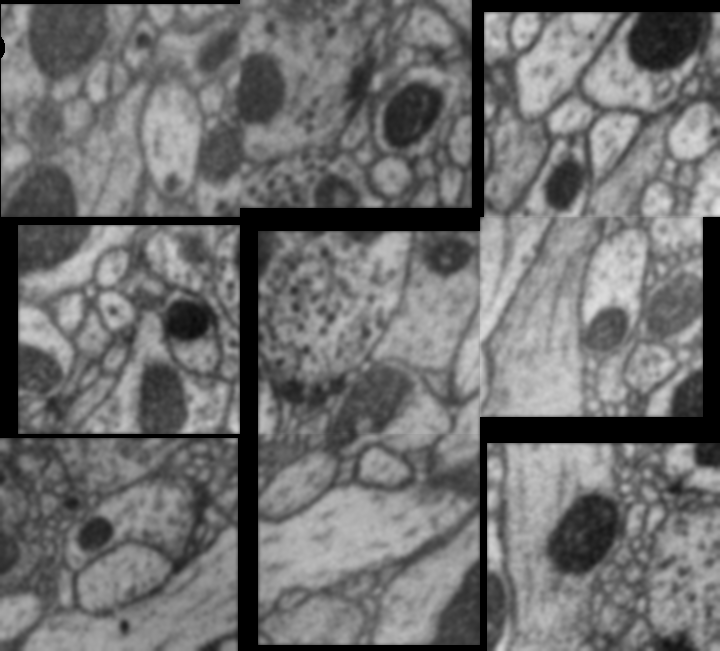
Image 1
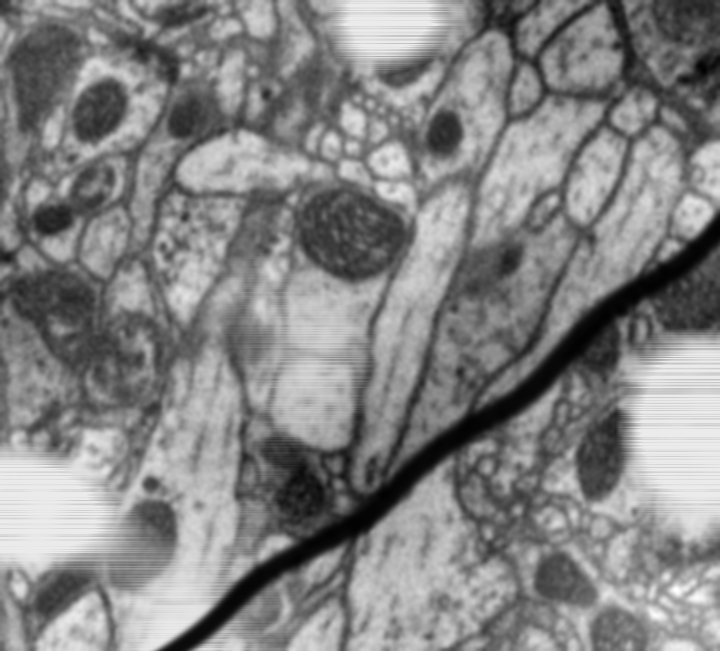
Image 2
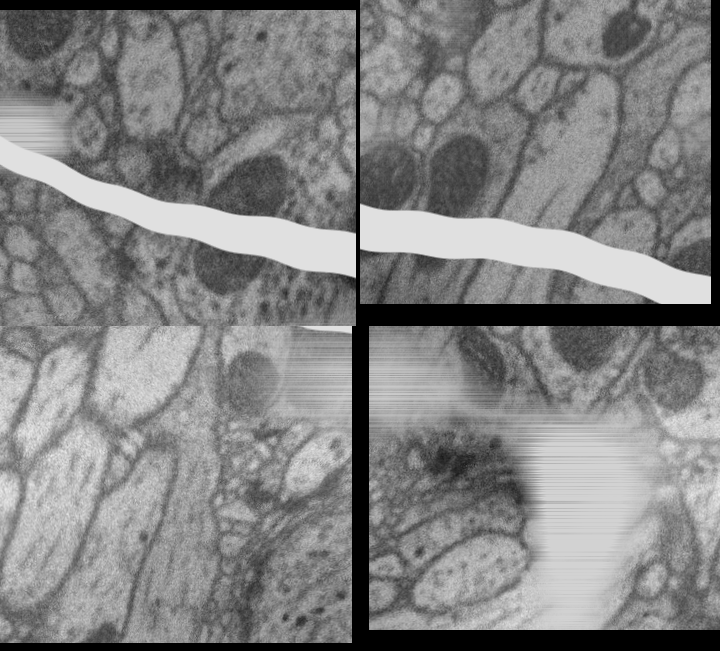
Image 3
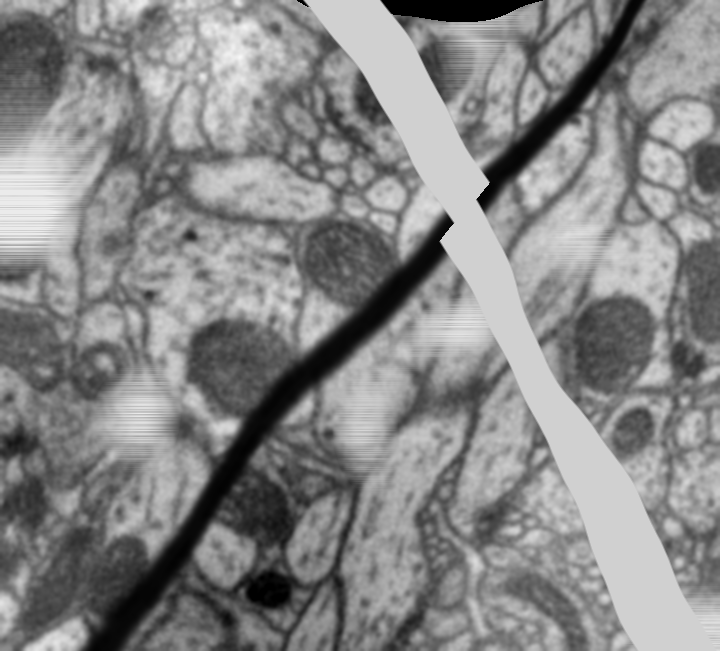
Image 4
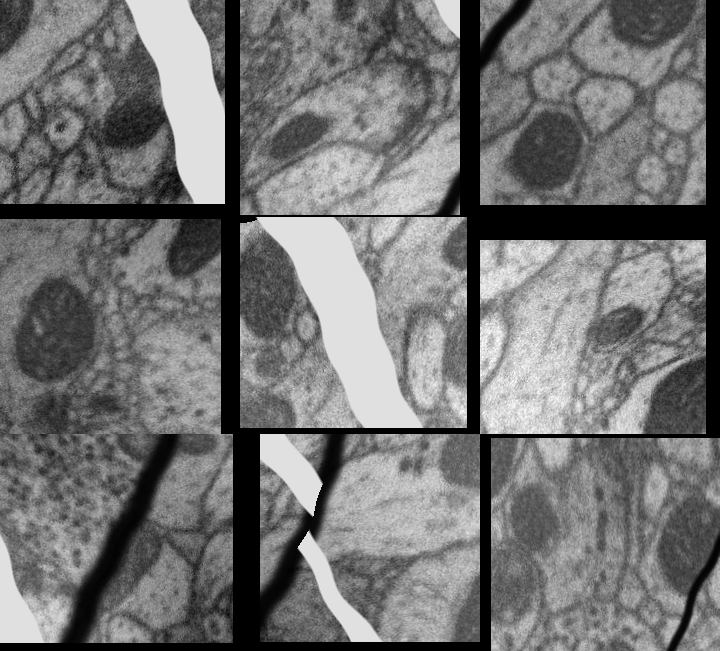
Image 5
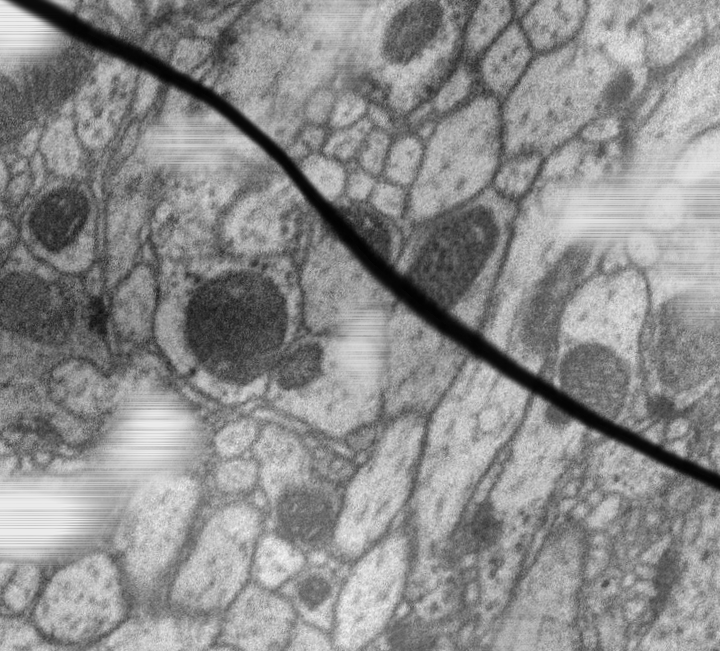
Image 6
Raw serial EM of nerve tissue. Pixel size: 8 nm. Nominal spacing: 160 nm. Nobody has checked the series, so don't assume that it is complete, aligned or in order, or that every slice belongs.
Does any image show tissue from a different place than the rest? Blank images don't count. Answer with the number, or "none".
none

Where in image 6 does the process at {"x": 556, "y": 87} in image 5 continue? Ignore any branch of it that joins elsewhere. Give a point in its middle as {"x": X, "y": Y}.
{"x": 514, "y": 179}

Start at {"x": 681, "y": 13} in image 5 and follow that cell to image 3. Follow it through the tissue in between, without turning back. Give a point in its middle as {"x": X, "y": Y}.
{"x": 606, "y": 8}

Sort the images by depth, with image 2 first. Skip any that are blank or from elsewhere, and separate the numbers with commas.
2, 4, 6, 3, 1, 5

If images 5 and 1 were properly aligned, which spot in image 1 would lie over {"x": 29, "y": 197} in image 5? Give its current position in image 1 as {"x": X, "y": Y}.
{"x": 109, "y": 382}

